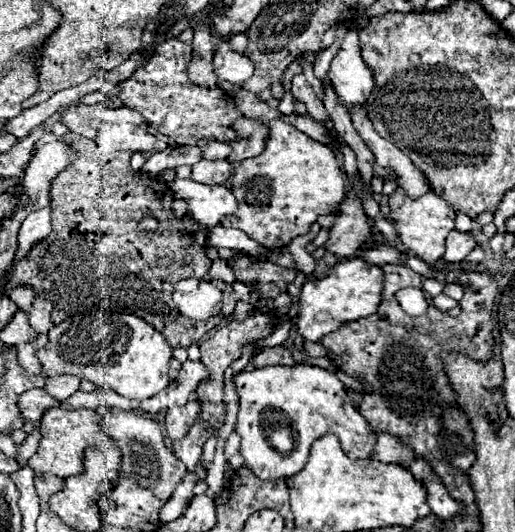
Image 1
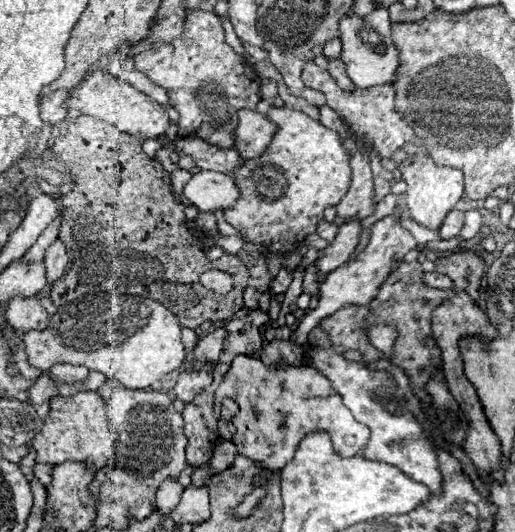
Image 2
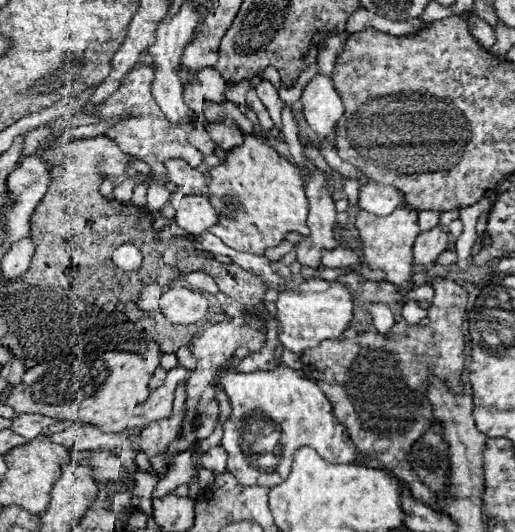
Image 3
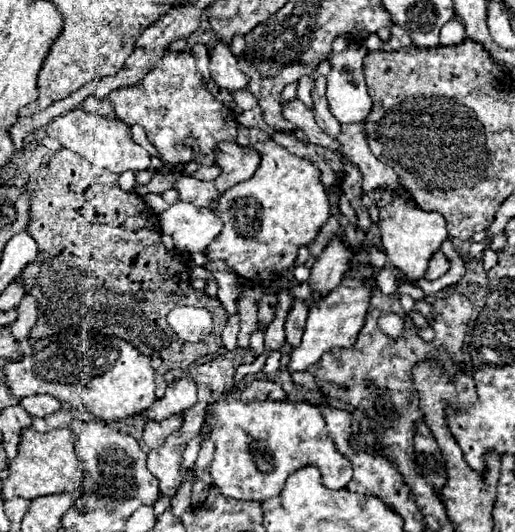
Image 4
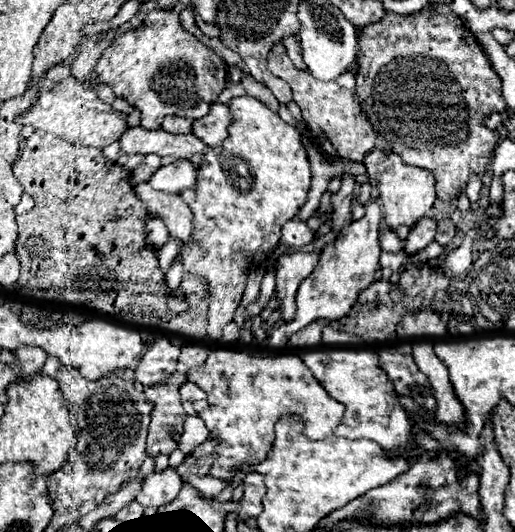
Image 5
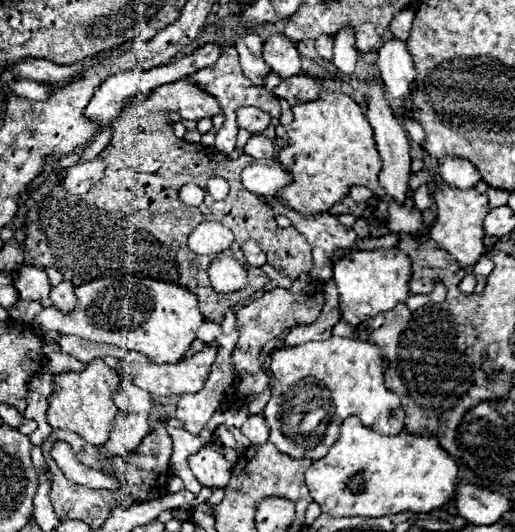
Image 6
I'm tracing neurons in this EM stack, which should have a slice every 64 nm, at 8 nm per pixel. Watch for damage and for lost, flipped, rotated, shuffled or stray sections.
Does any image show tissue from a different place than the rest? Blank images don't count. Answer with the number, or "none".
none

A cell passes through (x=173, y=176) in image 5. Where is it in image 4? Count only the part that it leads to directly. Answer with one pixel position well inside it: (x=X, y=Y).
(x=193, y=228)

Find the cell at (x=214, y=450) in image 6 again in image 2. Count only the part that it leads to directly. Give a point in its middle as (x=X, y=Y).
(x=195, y=506)

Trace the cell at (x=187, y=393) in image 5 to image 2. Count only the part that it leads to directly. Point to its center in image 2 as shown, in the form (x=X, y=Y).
(x=228, y=409)

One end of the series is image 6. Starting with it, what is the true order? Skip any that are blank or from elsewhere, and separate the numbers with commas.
6, 3, 1, 4, 2, 5

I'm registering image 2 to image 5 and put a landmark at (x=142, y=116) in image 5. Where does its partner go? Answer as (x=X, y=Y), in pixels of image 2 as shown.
(x=175, y=119)

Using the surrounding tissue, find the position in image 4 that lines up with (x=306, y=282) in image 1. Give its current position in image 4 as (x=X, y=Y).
(x=296, y=312)

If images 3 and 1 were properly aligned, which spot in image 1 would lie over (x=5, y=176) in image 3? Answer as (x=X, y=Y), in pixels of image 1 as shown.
(x=38, y=145)

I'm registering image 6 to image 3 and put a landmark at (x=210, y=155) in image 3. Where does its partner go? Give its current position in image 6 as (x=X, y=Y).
(x=277, y=117)

